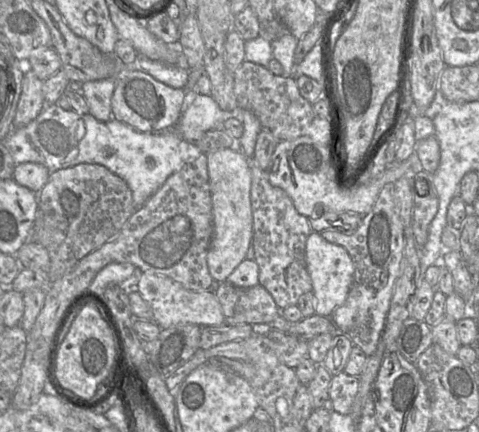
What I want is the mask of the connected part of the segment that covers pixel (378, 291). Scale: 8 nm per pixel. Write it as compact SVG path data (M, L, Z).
M393 183L386 184L380 190L372 209L365 216L361 217L362 221L360 226L351 235L346 235L336 231L323 231L321 232L321 235L328 242L344 247L354 264L353 282L347 298L341 306L333 311L330 319L339 332L348 336L353 344L358 346L366 356L370 356L376 351L383 333L394 284L402 267L404 225L397 213L397 207L394 203Z

